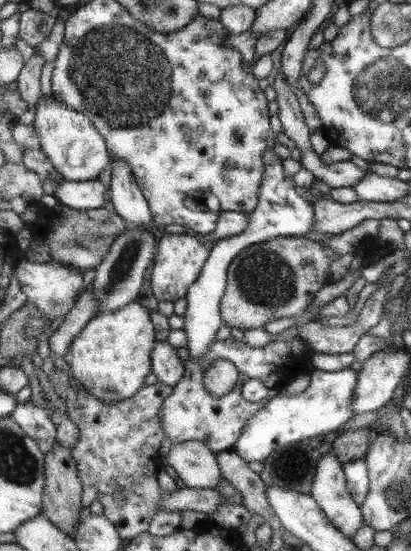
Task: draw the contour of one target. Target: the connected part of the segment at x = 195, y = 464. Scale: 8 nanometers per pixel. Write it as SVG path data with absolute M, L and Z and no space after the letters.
M188 440L171 445L165 462L173 468L184 487L215 489L219 483L215 455L202 442Z

